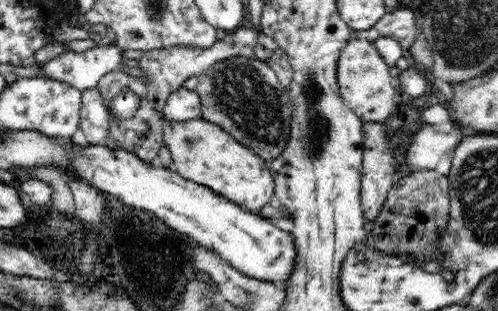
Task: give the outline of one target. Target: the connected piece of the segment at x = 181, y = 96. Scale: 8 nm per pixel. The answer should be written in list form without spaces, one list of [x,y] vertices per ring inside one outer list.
[[[181,86],[169,95],[161,113],[162,118],[172,124],[201,119],[200,98],[196,91]]]

